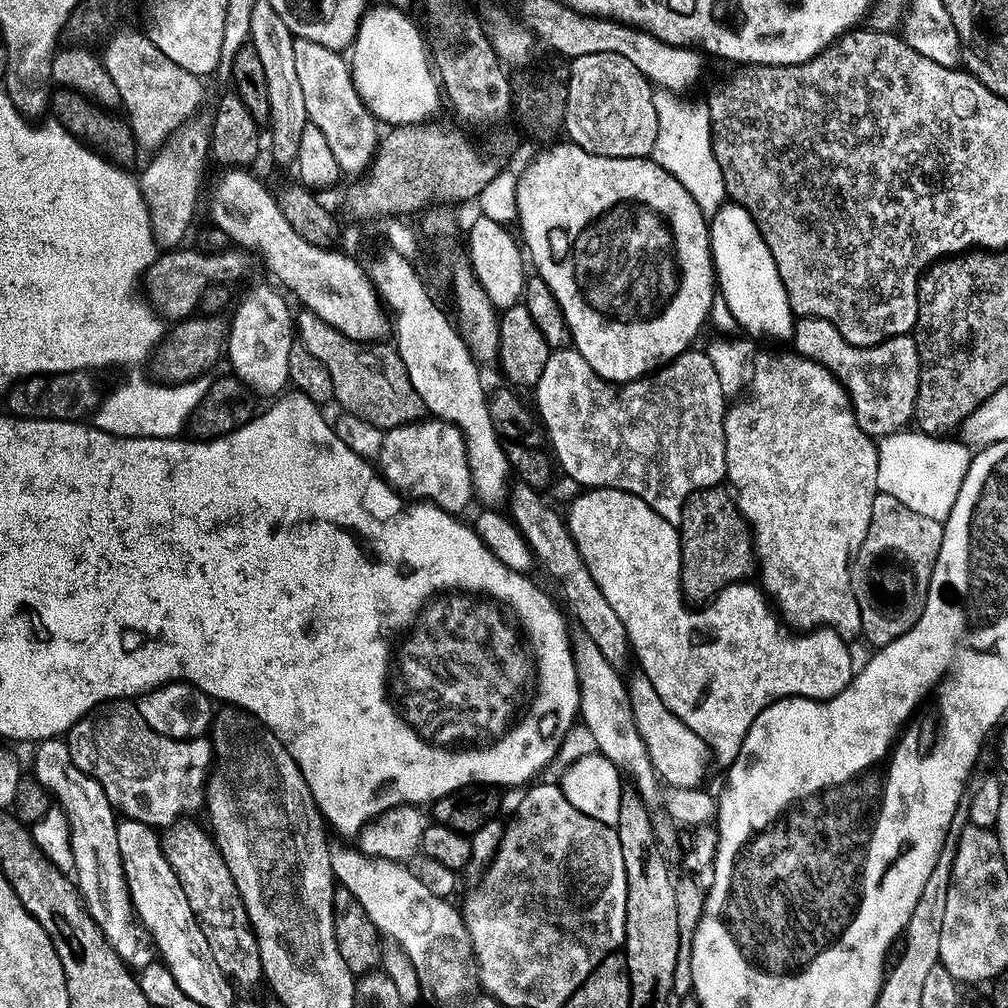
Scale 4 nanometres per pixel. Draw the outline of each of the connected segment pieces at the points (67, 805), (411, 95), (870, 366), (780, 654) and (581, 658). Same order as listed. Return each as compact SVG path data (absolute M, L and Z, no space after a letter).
M63 739L42 740L35 748L36 757L32 760L30 772L36 777L36 783L41 784L50 793L51 799L64 809L72 835L74 879L76 887L80 889L80 897L94 922L98 922L106 934L106 942L114 946L124 963L133 970L142 969L153 963L154 956L148 953L150 944L145 933L138 927L138 916L132 907L132 896L128 893L128 883L118 850L118 813L106 798L96 777L83 772L74 764L74 758L70 756L70 750Z
M391 6L369 7L360 20L355 43L350 48L350 67L354 86L364 100L365 106L374 114L377 121L385 120L388 126L402 124L422 124L433 119L432 116L442 104L442 88L437 73L428 65L428 52L424 40L416 29L407 11Z
M801 316L795 321L790 337L795 355L805 356L818 362L826 370L830 370L844 385L848 399L854 402L854 411L865 432L876 438L883 438L907 429L916 410L916 395L920 381L920 355L916 349L916 341L911 335L895 336L873 348L859 348L842 336L834 325L828 320Z
M590 488L581 493L581 496L569 506L568 512L566 511L566 523L578 551L585 560L586 569L590 570L594 582L601 588L607 602L610 602L611 609L621 619L628 635L628 643L631 644L631 651L636 660L640 659L639 669L644 676L650 678L654 690L658 690L658 698L662 698L662 702L666 702L666 706L674 714L678 714L678 718L682 718L682 722L686 722L686 726L690 726L690 730L694 730L694 734L698 734L702 742L706 742L717 765L727 766L736 761L736 755L742 750L742 742L750 726L754 726L754 718L758 718L758 714L762 714L762 710L766 710L766 706L770 706L775 700L785 700L788 696L805 696L807 700L830 700L848 686L854 675L852 652L848 649L851 647L849 641L839 636L833 628L813 628L799 634L789 630L778 619L769 597L755 583L752 585L752 582L731 584L730 587L723 588L707 606L693 610L686 603L680 587L680 533L677 525L666 522L666 518L659 516L646 501L629 492L617 488Z
M587 636L577 637L573 643L577 671L580 673L580 720L589 728L590 733L596 740L597 751L610 758L617 769L623 775L630 774L631 785L635 786L646 805L650 808L656 807L661 803L662 784L660 778L653 767L653 762L646 750L645 742L638 732L637 724L634 722L633 707L630 705L630 698L627 683L622 680L623 675L615 670L612 665L604 658L600 648Z

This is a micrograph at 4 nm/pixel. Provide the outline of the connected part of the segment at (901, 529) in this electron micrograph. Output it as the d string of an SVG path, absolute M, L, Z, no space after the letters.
M877 491L874 510L870 514L870 530L852 562L852 589L858 598L858 610L862 614L862 636L872 643L873 649L884 648L906 634L906 630L910 630L914 622L918 622L924 609L924 599L928 597L928 580L932 577L932 568L936 565L943 537L944 526L941 521L926 518L926 514L910 510L910 506L906 506L898 498Z

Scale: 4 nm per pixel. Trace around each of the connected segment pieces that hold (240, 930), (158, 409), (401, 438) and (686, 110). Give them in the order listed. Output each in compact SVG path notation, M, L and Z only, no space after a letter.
M181 818L163 829L162 843L166 858L174 874L178 874L182 890L186 890L186 902L190 902L190 910L194 910L194 918L202 934L206 934L206 942L210 942L214 962L218 962L220 969L237 985L261 983L264 970L260 961L260 947L252 923L248 921L246 906L238 894L238 886L222 854L216 849L216 841L209 829L192 820L195 819Z
M132 376L120 384L100 405L95 405L95 427L112 436L149 436L150 438L176 438L185 431L188 419L206 391L205 381L200 378L183 382L157 382Z
M422 418L414 423L387 429L376 457L376 468L383 479L403 495L412 494L414 496L411 497L415 499L436 504L442 510L453 514L463 513L463 508L474 498L463 434L450 422L435 418Z
M667 90L657 91L654 95L654 106L658 110L658 138L654 142L651 159L662 166L698 202L705 214L717 212L725 203L726 193L722 182L722 170L714 158L712 149L712 125L707 111L691 108L688 104L679 104L677 97Z

